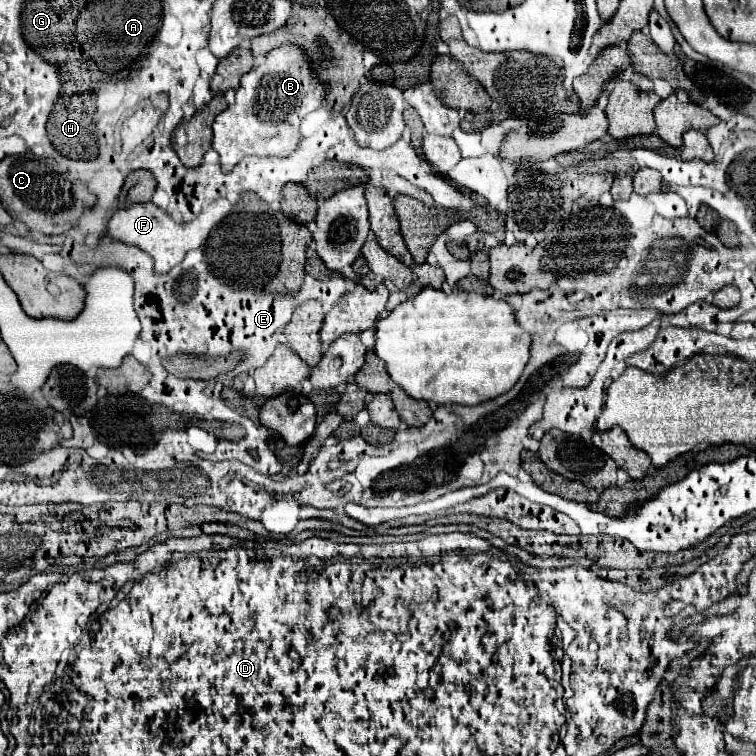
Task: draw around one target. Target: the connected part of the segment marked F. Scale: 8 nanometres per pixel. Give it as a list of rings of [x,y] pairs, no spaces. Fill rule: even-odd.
[[[219,198],[211,206],[207,206],[195,220],[185,222],[185,224],[177,224],[177,222],[171,220],[171,216],[167,212],[157,208],[153,202],[133,204],[125,210],[117,210],[111,216],[105,236],[113,238],[113,240],[119,240],[123,244],[141,248],[143,252],[147,252],[153,258],[155,274],[167,274],[173,266],[177,266],[185,258],[185,254],[189,250],[199,248],[207,240],[209,232],[229,214],[229,210],[231,210],[231,202],[227,198]]]

